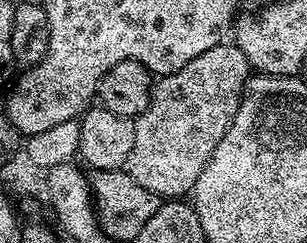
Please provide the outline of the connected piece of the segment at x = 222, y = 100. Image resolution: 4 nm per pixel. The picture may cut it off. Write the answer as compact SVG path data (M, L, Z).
M234 44L210 48L210 52L194 56L186 68L178 68L178 72L163 75L153 85L152 99L146 112L135 119L134 146L126 165L128 175L142 184L142 188L164 200L176 200L191 192L196 187L198 176L202 176L202 168L206 168L214 148L218 148L218 140L226 136L238 112L240 98L244 95L244 83L249 77L250 67L246 56Z

